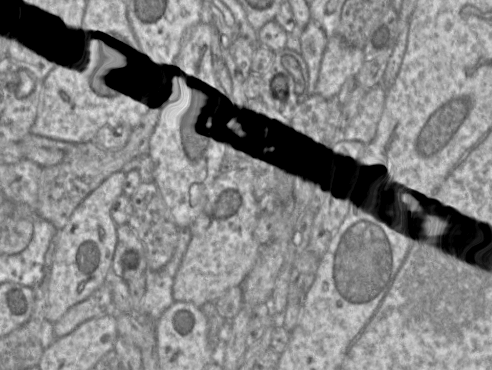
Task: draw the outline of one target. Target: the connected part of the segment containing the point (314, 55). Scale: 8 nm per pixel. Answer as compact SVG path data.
M311 19L301 33L300 41L302 50L300 54L308 67L308 96L310 97L315 94L315 87L328 37L326 37L320 25Z

